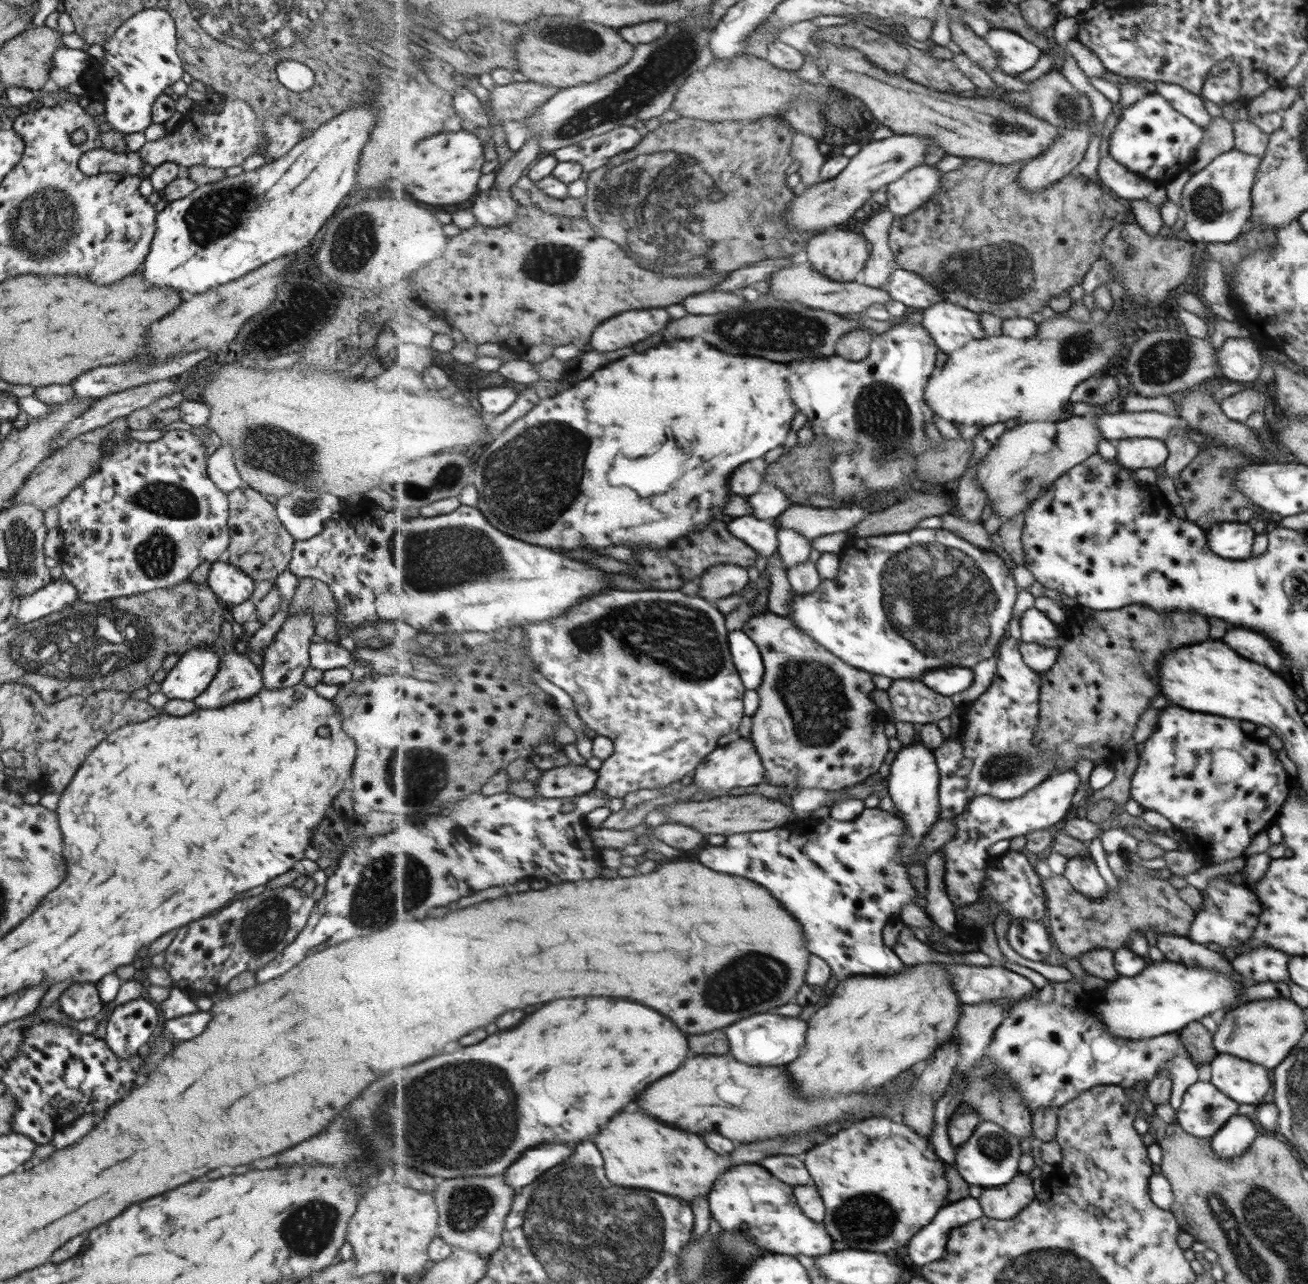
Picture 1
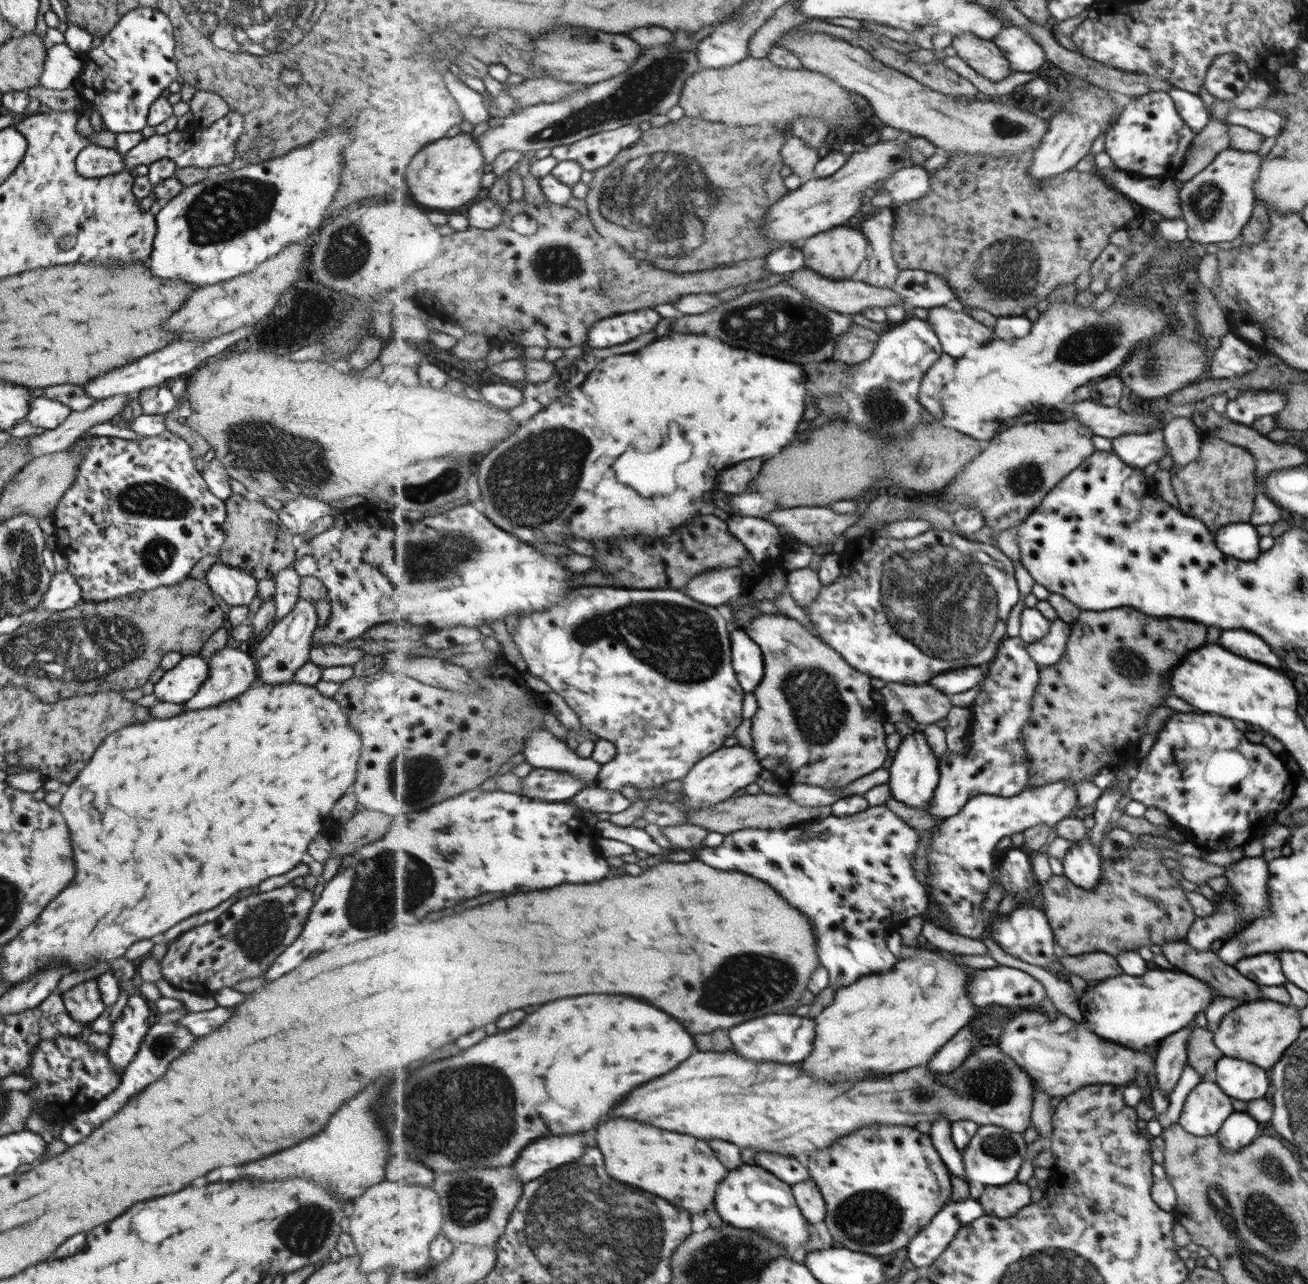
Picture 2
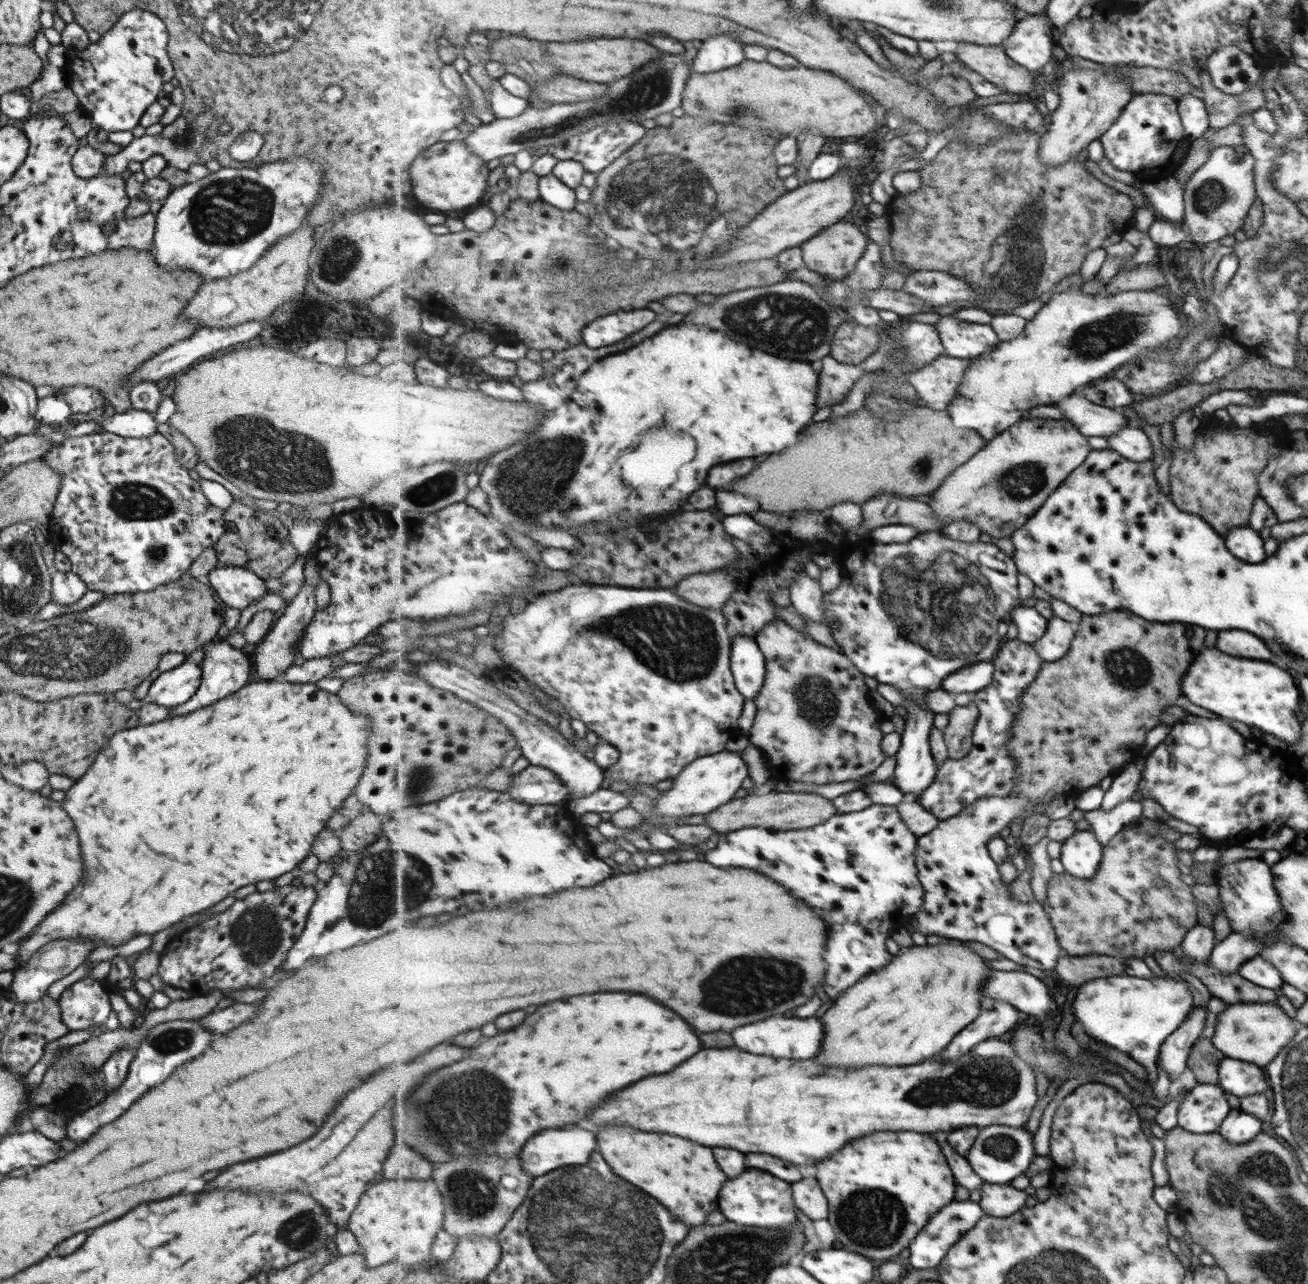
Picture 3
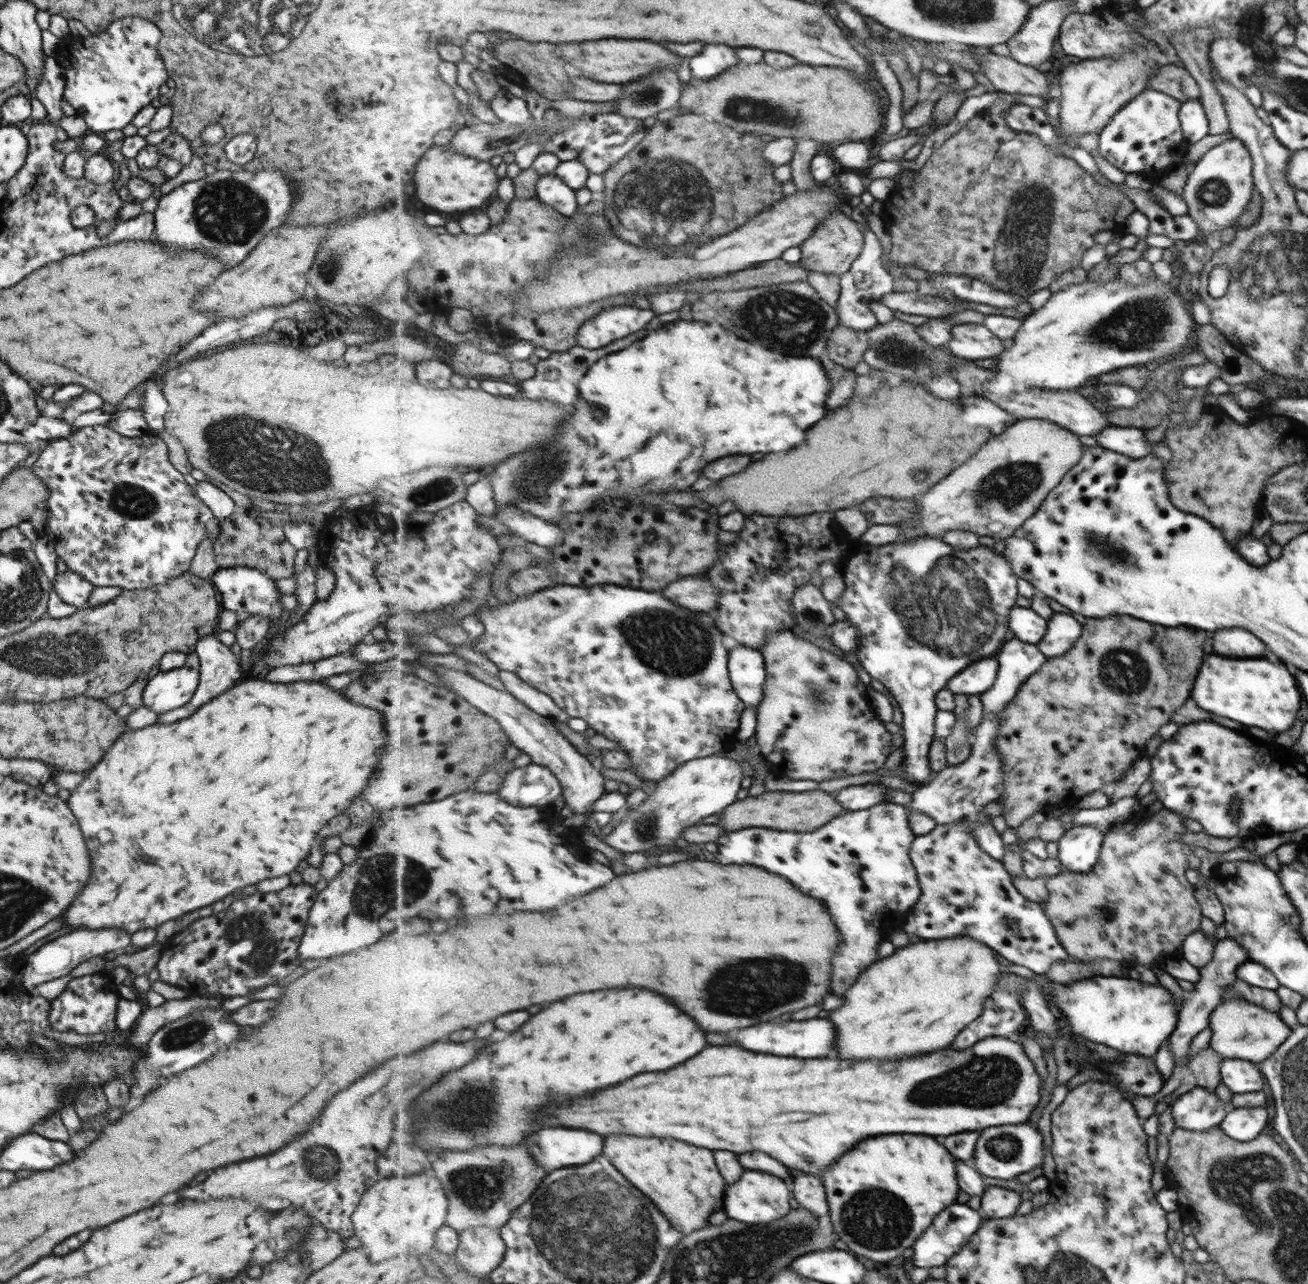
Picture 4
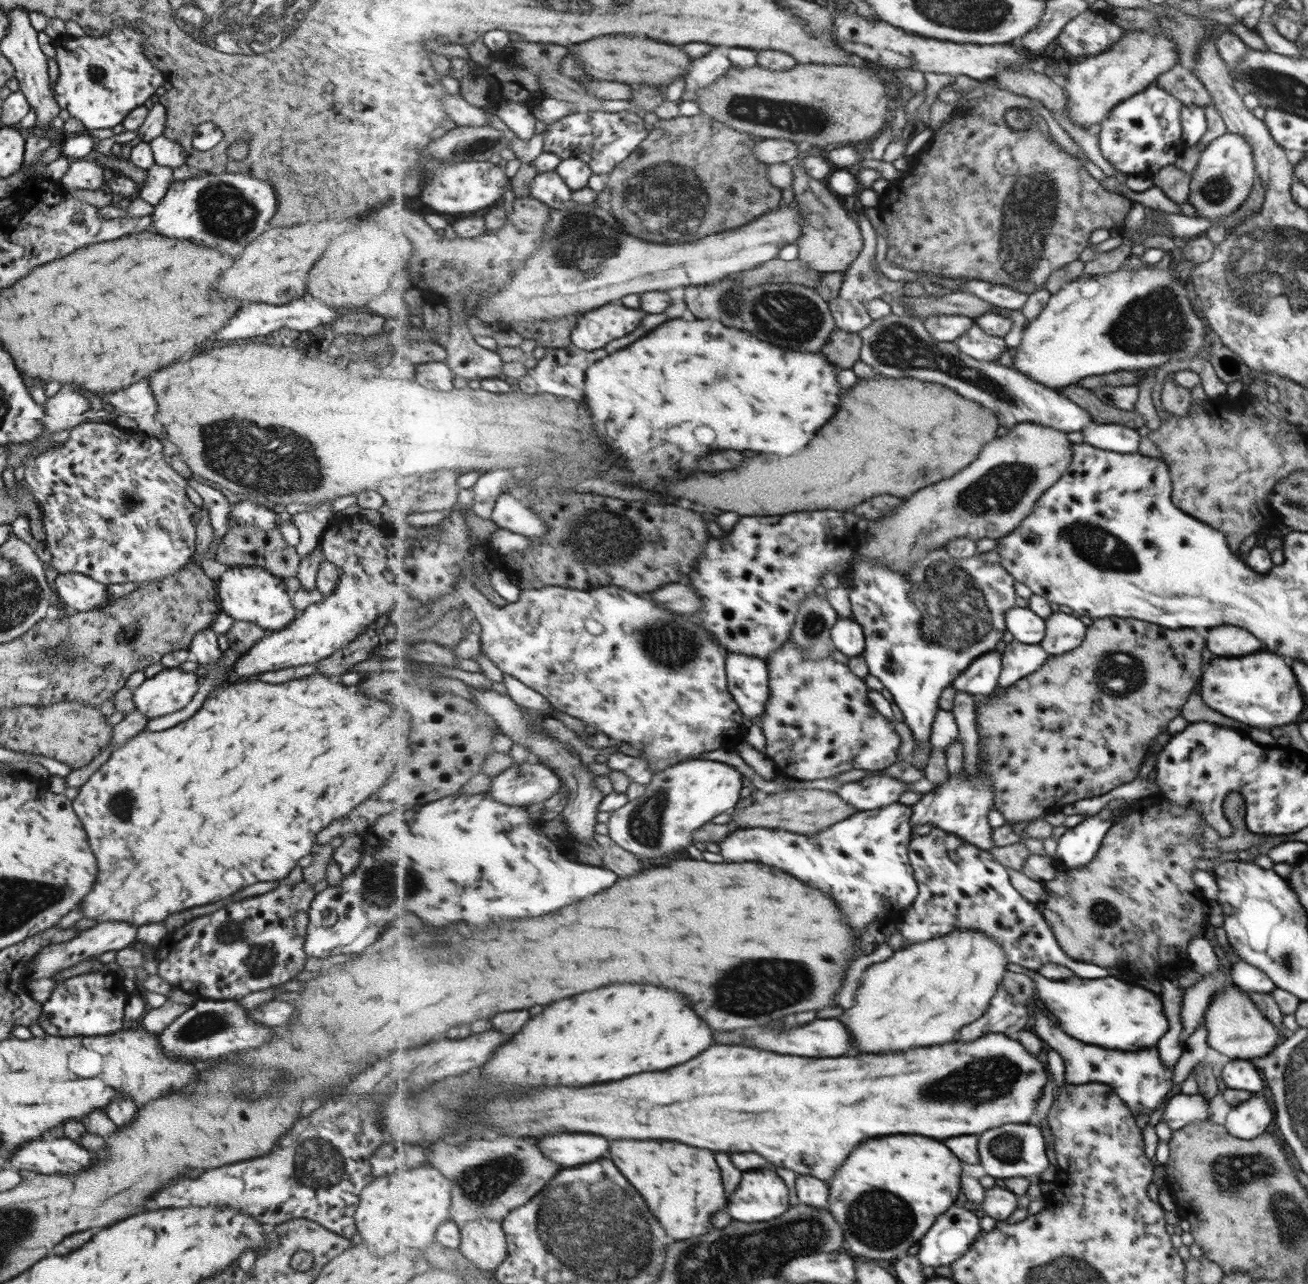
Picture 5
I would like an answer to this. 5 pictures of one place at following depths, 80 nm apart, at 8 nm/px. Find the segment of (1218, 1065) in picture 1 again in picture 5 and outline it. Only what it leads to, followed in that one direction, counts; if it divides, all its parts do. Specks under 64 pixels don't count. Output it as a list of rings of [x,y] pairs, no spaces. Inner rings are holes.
[[[1231,1059],[1221,1069],[1221,1078],[1227,1088],[1257,1093],[1263,1088],[1261,1076],[1247,1060]]]

